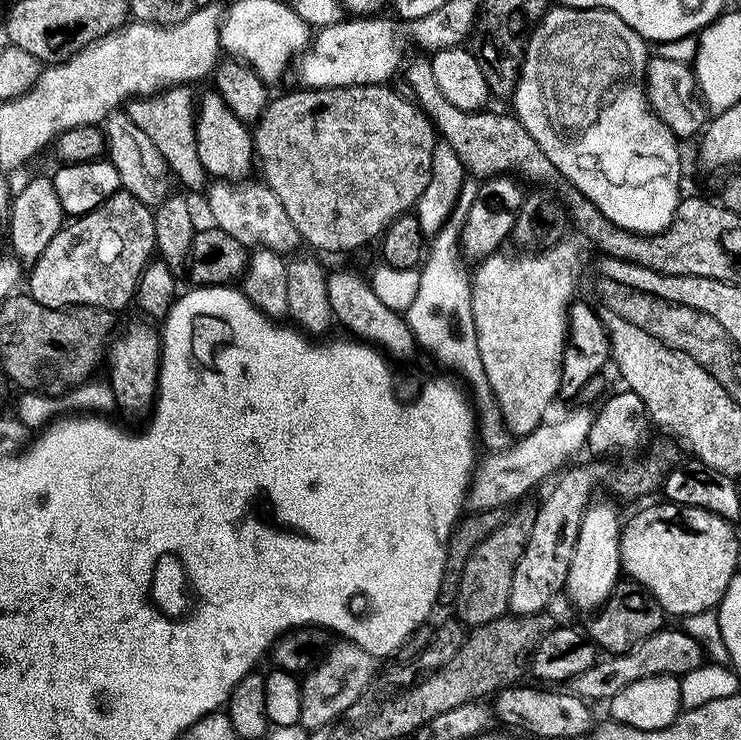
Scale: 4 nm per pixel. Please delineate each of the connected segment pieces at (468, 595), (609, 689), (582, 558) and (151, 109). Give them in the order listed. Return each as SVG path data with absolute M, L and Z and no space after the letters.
M531 511L514 513L501 528L493 527L490 538L464 561L464 573L460 576L460 616L468 626L488 624L509 611L508 592L514 586L514 570L528 545L533 519Z
M671 626L648 636L644 640L639 640L631 645L627 650L621 651L620 656L608 656L597 659L590 670L586 670L582 675L577 676L574 681L574 691L577 696L585 701L592 700L611 701L613 696L618 695L624 688L640 679L648 679L651 676L676 676L683 677L688 672L705 663L706 657L700 649L700 644L688 632L679 632Z
M586 514L580 523L575 553L572 555L570 570L567 572L565 595L580 608L599 609L606 604L617 587L621 575L620 533L622 522L614 516L592 516Z
M173 86L162 92L154 92L150 96L141 96L128 101L126 114L154 142L158 154L162 154L168 171L176 176L188 188L203 189L206 184L206 173L202 162L198 162L198 146L196 145L196 109L197 101L192 100L191 87Z

